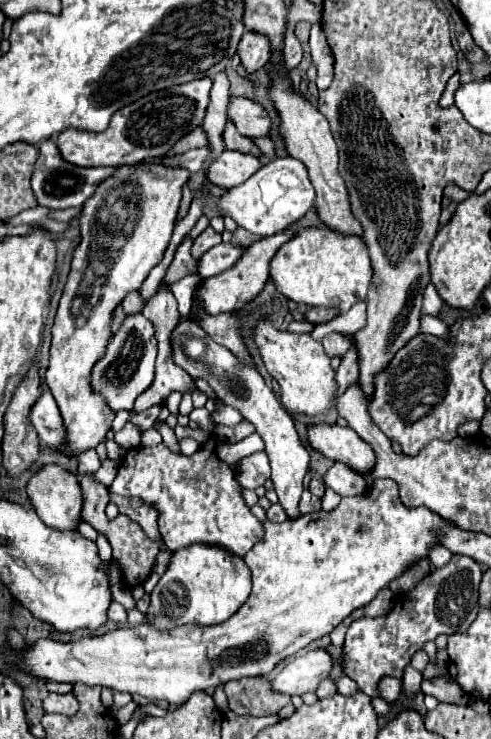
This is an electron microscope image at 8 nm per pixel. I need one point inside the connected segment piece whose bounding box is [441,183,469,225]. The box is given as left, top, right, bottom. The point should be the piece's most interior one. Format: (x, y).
(452, 196)

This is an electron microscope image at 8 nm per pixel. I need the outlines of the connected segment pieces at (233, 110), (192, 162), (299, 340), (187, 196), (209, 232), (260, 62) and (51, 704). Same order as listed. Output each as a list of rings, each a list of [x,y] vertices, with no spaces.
[[[231,97],[227,107],[227,119],[245,137],[265,137],[271,125],[267,111],[247,97]]]
[[[199,147],[199,149],[191,149],[189,153],[177,155],[177,157],[163,157],[165,165],[181,165],[185,167],[189,173],[197,173],[203,169],[205,159],[209,157],[209,147]]]
[[[261,319],[257,323],[253,331],[253,341],[269,375],[281,385],[281,401],[289,413],[305,413],[311,417],[335,405],[335,371],[331,369],[331,359],[325,355],[319,341],[315,341],[311,335],[279,331],[269,319]]]
[[[187,182],[183,186],[182,200],[178,210],[176,222],[179,222],[180,220],[183,219],[183,217],[185,217],[185,215],[188,212],[191,201],[192,201],[191,191],[189,189],[188,182]]]
[[[207,227],[207,229],[193,241],[191,255],[197,259],[197,257],[201,257],[205,251],[209,251],[211,247],[215,247],[217,243],[221,243],[221,235],[215,233],[211,227]]]
[[[243,33],[237,55],[241,57],[241,65],[247,69],[247,73],[255,73],[257,69],[265,67],[269,59],[269,43],[265,37],[257,37],[257,33]]]
[[[49,693],[49,697],[43,701],[45,713],[63,713],[63,715],[75,715],[79,709],[79,703],[73,693],[67,695],[57,695]]]

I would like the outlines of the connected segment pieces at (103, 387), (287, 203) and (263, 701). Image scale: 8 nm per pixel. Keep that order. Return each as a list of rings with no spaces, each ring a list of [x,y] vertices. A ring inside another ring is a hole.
[[[141,313],[129,315],[123,327],[117,331],[117,335],[111,337],[105,357],[93,367],[93,389],[107,399],[109,407],[115,413],[121,409],[133,411],[135,399],[145,389],[149,389],[149,385],[155,379],[155,357],[157,357],[157,339],[153,325],[145,321]]]
[[[283,155],[265,159],[263,167],[245,183],[227,189],[217,201],[217,207],[221,211],[221,217],[231,217],[239,227],[255,235],[269,237],[299,221],[313,207],[313,197],[315,189],[305,173],[305,165],[299,165],[297,159]]]
[[[263,677],[237,679],[225,683],[225,693],[229,699],[229,709],[235,715],[277,715],[279,709],[291,703],[291,697],[285,693],[273,693],[269,689],[271,681]]]

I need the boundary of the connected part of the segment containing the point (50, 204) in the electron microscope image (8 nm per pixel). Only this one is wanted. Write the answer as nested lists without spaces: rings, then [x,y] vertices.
[[[53,139],[41,141],[41,145],[37,145],[37,151],[39,151],[39,157],[35,161],[35,169],[31,175],[31,189],[37,197],[37,205],[47,209],[81,207],[85,199],[93,195],[93,191],[103,181],[103,177],[109,177],[115,171],[115,169],[97,169],[97,167],[81,169],[75,165],[69,165],[67,161],[61,161],[61,155],[57,153],[57,145]]]

